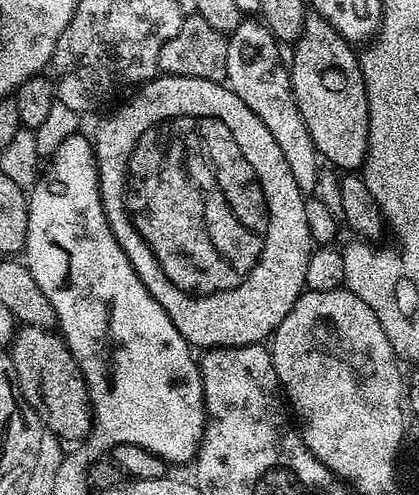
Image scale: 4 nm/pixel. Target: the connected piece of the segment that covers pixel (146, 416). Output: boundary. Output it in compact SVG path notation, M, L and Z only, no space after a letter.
M77 132L60 143L59 149L49 158L50 170L47 173L45 170L44 179L37 181L33 189L29 190L28 239L24 250L24 264L28 267L32 279L36 279L40 291L44 291L44 295L48 295L48 303L52 303L52 311L56 311L60 336L70 349L71 355L76 359L82 377L86 381L86 390L90 393L92 421L97 432L99 429L100 432L106 433L110 443L130 441L136 447L144 447L148 451L152 451L152 455L161 457L171 466L182 465L185 461L193 462L197 458L198 446L202 444L202 436L206 430L206 404L204 403L204 387L202 386L202 371L199 362L196 357L193 357L195 354L192 352L190 344L182 338L180 331L176 331L172 319L168 319L164 307L160 307L160 303L156 303L156 299L148 291L148 287L144 287L144 283L136 275L128 255L124 255L124 247L120 247L120 243L116 243L108 219L104 215L102 196L98 186L98 160L94 158L94 146L89 136L82 136L81 132Z

